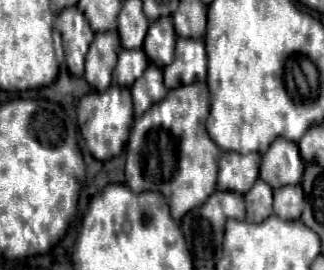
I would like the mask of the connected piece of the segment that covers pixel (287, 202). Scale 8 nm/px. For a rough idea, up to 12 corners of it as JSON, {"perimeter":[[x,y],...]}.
{"perimeter":[[301,185],[275,191],[273,213],[299,219],[303,209]]}

